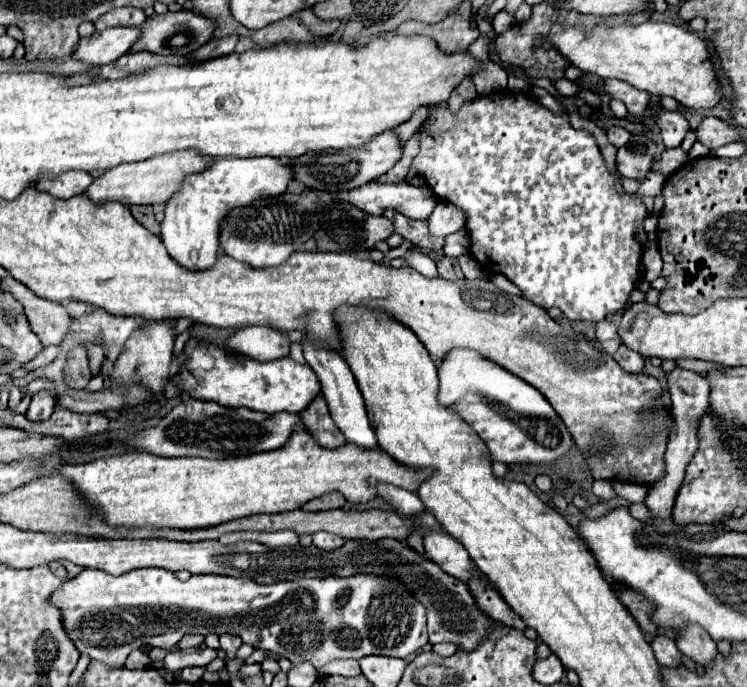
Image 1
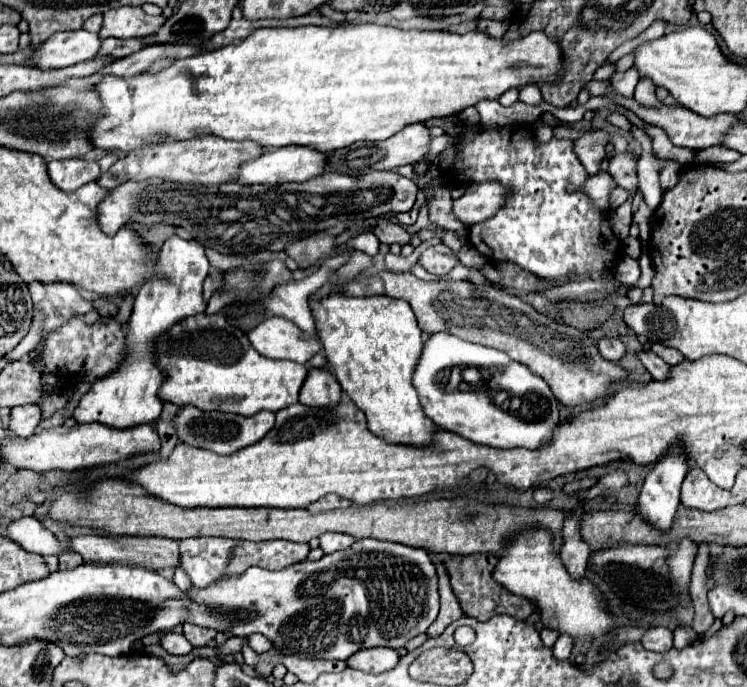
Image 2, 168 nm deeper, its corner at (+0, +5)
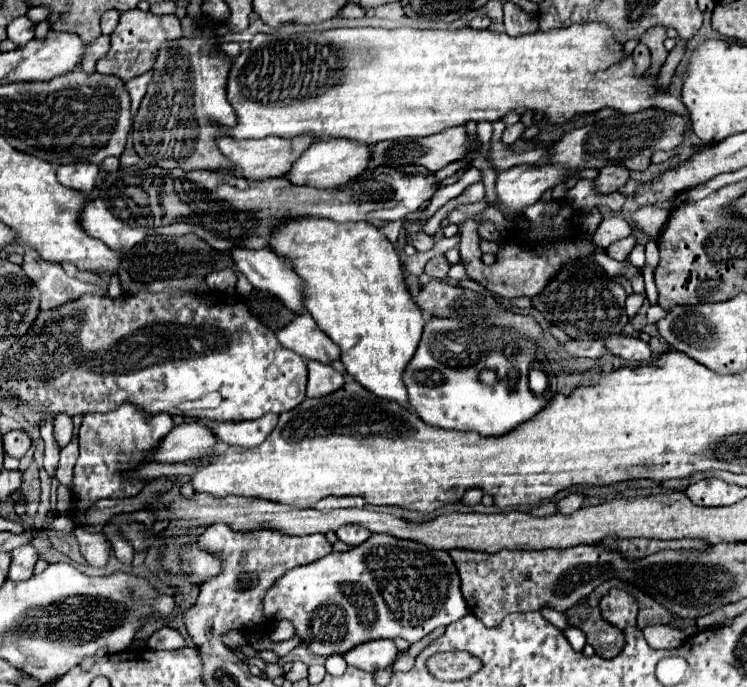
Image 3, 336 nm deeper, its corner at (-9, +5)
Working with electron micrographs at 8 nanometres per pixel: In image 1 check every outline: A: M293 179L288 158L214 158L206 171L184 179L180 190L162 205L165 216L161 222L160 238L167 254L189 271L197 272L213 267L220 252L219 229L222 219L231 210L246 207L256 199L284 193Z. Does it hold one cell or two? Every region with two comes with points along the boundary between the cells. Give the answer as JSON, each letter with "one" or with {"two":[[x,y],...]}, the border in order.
{"A":"one"}

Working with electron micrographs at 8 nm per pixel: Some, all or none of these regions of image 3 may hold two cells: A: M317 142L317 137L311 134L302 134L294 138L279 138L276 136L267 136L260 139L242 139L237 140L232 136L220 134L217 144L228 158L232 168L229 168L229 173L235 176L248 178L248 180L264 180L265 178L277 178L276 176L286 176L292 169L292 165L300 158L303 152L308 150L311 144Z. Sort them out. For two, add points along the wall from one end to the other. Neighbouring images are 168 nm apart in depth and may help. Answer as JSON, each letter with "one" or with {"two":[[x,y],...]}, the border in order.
{"A":"one"}

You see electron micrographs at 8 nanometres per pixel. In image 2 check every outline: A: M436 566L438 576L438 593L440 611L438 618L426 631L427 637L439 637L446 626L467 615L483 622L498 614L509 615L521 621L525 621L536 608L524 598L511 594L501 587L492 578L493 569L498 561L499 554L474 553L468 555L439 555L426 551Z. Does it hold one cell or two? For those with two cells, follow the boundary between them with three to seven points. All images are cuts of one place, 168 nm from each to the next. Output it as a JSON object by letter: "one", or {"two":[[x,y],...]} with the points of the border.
{"A":{"two":[[441,556],[448,572],[450,586],[464,614]]}}

